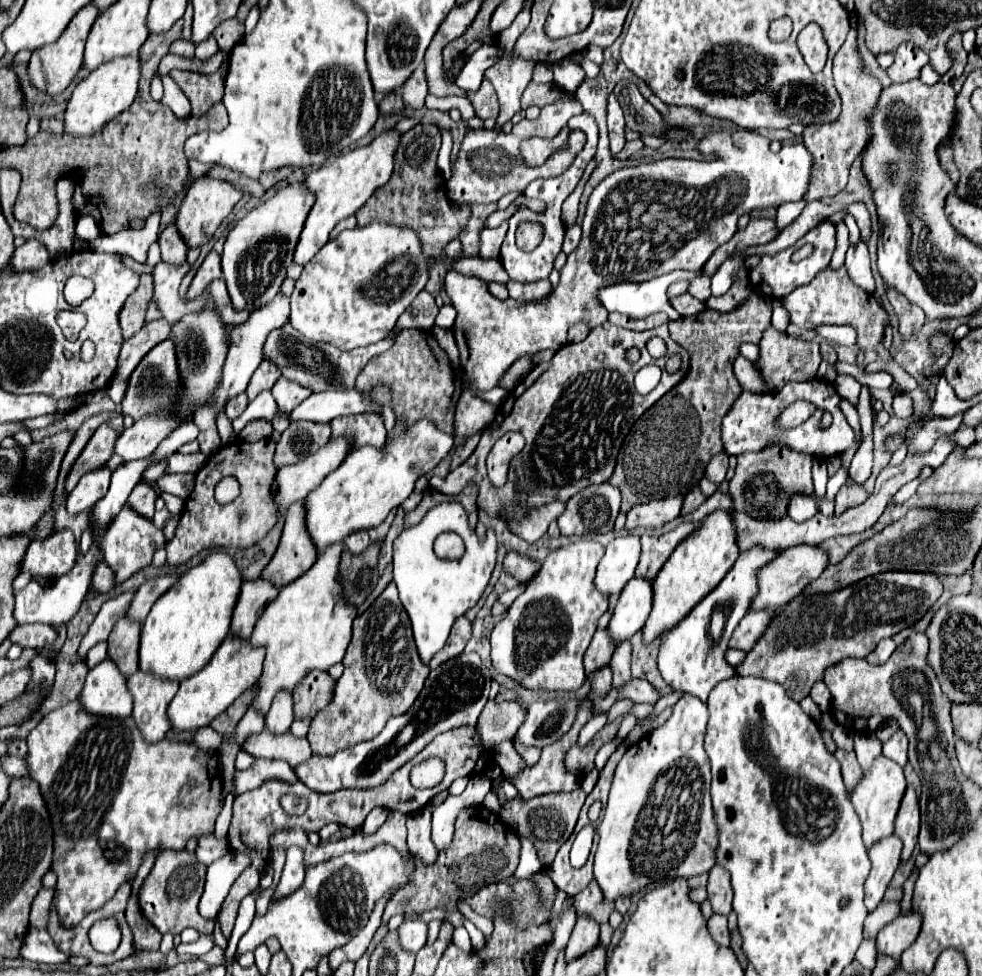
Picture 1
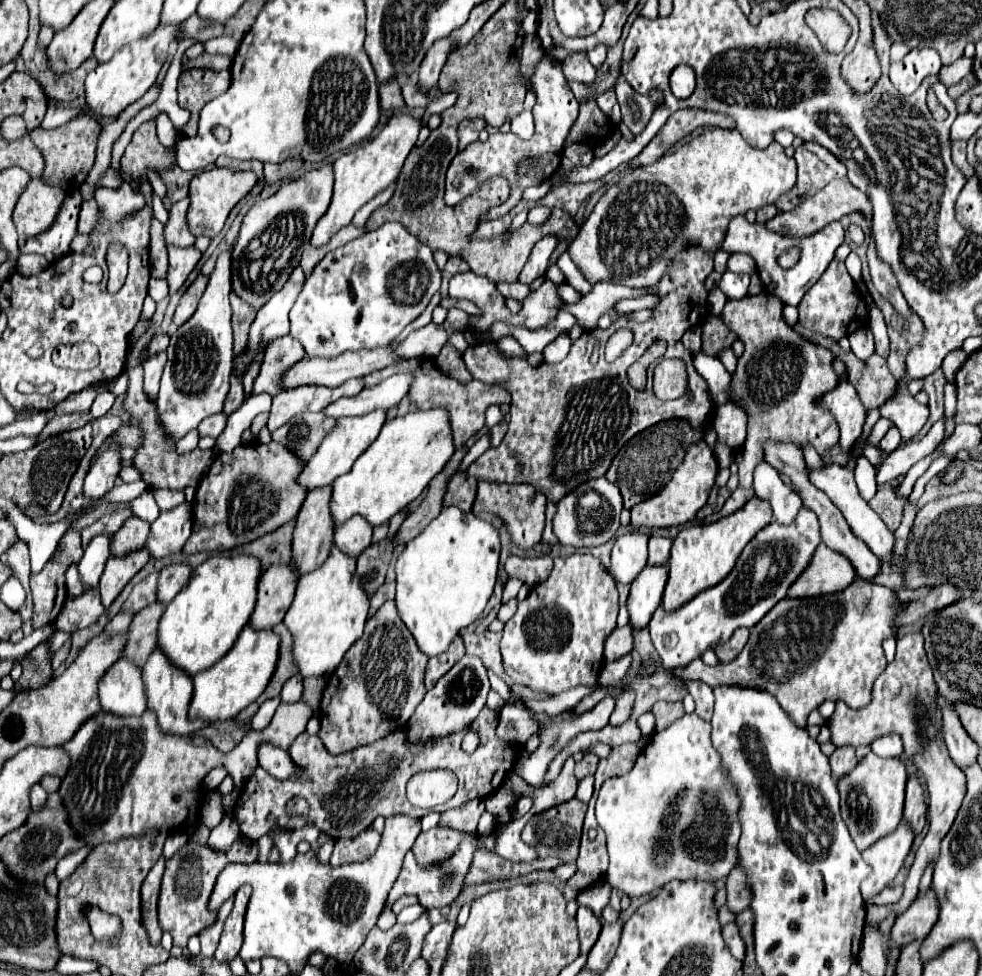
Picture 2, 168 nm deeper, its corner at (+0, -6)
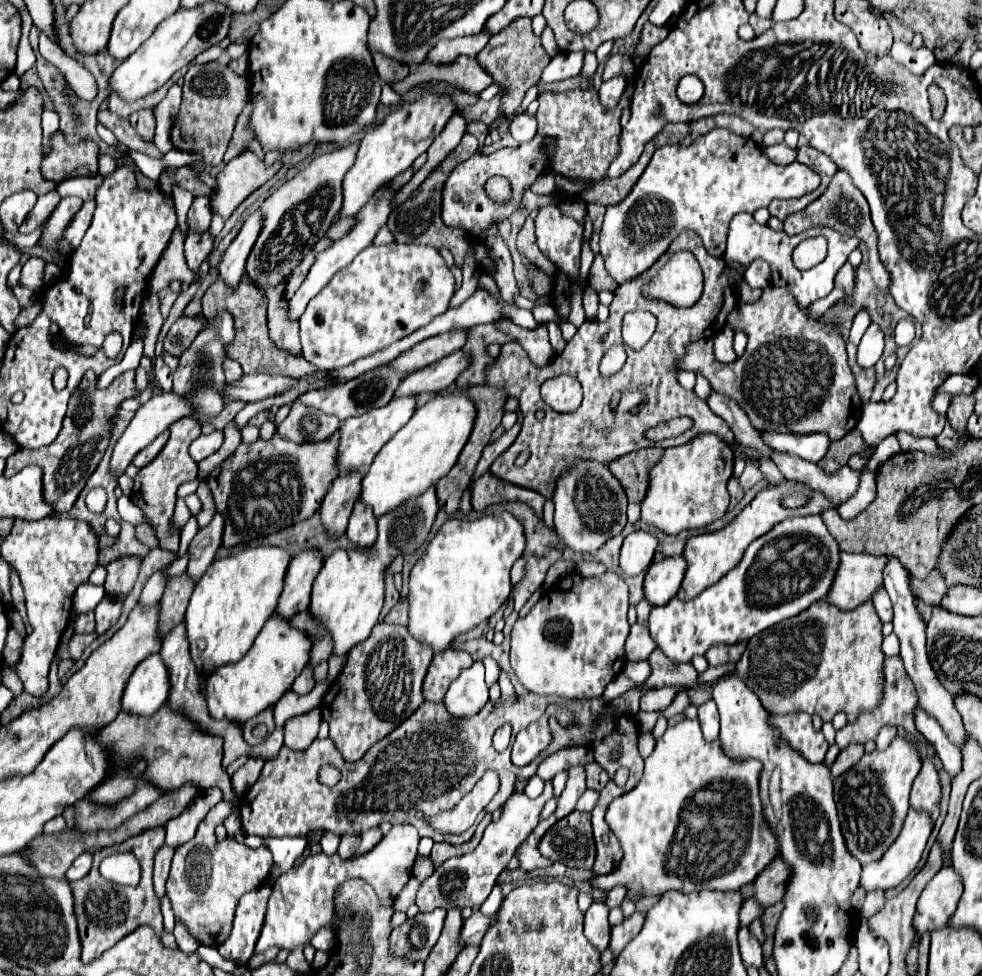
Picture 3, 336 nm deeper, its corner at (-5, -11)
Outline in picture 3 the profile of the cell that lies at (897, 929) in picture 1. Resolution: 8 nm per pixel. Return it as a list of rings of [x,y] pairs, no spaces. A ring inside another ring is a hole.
[[[951,865],[943,867],[923,889],[917,913],[915,913],[915,929],[919,933],[935,931],[945,927],[949,917],[955,913],[957,903],[963,895],[963,883],[957,871]]]

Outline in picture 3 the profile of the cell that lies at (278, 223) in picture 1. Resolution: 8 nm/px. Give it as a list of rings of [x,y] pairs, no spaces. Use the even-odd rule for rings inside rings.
[[[359,139],[351,141],[345,147],[333,149],[331,153],[323,153],[315,157],[309,165],[305,165],[293,179],[285,181],[265,203],[263,211],[263,229],[261,235],[247,259],[249,279],[263,291],[271,285],[279,285],[285,275],[291,275],[291,269],[299,265],[305,253],[311,251],[311,243],[323,239],[329,225],[337,217],[343,205],[343,177],[353,167],[355,155],[359,151]]]

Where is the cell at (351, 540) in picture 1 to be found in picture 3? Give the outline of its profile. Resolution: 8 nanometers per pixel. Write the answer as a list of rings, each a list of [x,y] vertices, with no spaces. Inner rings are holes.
[[[355,503],[355,509],[351,513],[349,525],[347,525],[347,537],[357,547],[371,547],[377,539],[377,519],[365,503]]]

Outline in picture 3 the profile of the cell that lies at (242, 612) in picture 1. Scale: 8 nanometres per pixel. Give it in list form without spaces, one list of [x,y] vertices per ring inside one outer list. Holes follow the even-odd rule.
[[[303,551],[303,555],[295,555],[289,563],[287,577],[285,577],[285,589],[279,597],[277,613],[285,619],[291,619],[295,613],[309,607],[311,601],[311,587],[315,581],[315,575],[319,575],[323,567],[323,555],[319,551]]]

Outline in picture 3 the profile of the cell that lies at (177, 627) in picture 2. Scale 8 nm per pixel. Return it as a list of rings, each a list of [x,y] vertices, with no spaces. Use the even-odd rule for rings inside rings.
[[[251,547],[231,557],[215,559],[197,581],[185,613],[185,623],[191,657],[203,677],[221,665],[239,661],[251,649],[255,637],[277,607],[289,561],[291,555],[281,547]]]

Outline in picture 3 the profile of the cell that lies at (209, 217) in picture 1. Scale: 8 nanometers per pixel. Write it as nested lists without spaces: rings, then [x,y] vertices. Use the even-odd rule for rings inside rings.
[[[243,151],[241,155],[231,159],[217,175],[219,189],[211,199],[213,211],[223,219],[229,219],[237,205],[243,203],[245,197],[249,197],[257,187],[269,181],[281,169],[281,165],[283,165],[281,161],[265,165],[251,151]]]

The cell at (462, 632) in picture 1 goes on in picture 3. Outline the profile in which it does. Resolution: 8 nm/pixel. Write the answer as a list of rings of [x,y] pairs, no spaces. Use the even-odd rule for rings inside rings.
[[[445,649],[441,653],[435,653],[429,665],[429,671],[423,679],[425,701],[443,701],[451,681],[471,665],[473,665],[473,659],[465,651]]]

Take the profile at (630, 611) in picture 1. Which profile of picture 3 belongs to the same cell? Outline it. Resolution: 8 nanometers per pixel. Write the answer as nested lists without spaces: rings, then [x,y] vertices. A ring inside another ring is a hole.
[[[683,555],[665,557],[659,563],[653,563],[645,575],[645,599],[651,605],[665,605],[669,603],[685,577],[687,563]]]

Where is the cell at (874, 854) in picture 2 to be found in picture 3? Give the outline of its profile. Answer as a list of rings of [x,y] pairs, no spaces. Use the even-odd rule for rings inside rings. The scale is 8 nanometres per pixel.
[[[909,809],[909,815],[905,819],[905,825],[899,833],[899,837],[895,839],[895,843],[885,851],[885,855],[879,859],[879,861],[873,861],[873,863],[863,863],[861,865],[861,885],[867,889],[867,891],[873,891],[873,889],[891,889],[891,887],[897,887],[919,863],[921,855],[923,855],[923,849],[927,845],[927,839],[933,831],[933,821],[931,817],[925,813],[925,811],[915,811],[915,809]]]

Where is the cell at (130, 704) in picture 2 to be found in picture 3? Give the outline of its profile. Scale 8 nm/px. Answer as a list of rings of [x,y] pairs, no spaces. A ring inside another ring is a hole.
[[[161,655],[141,661],[123,693],[123,709],[135,715],[153,715],[169,695],[169,671]]]

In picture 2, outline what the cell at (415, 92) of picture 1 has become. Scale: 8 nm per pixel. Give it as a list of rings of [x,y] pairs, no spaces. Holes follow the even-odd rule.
[[[442,38],[442,40],[434,42],[434,46],[426,52],[426,58],[422,60],[422,66],[418,72],[418,86],[426,86],[426,90],[436,86],[438,74],[444,66],[448,54],[452,52],[452,46],[454,46],[454,42],[450,38]]]

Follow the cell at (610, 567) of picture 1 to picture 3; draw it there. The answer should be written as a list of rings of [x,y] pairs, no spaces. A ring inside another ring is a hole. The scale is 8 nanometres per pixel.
[[[637,529],[629,533],[621,547],[621,569],[625,575],[639,575],[645,571],[655,555],[657,537],[649,531]]]

